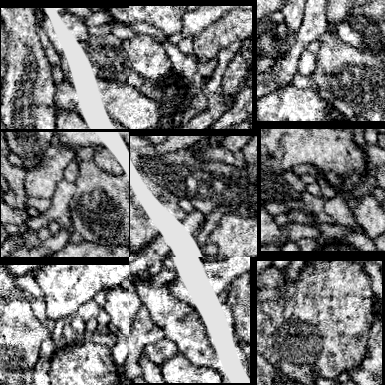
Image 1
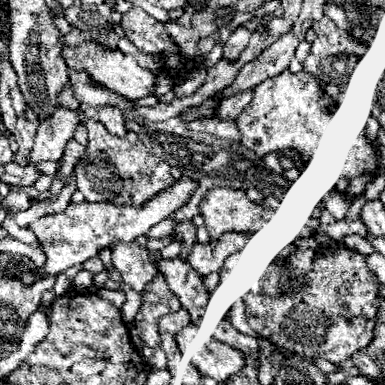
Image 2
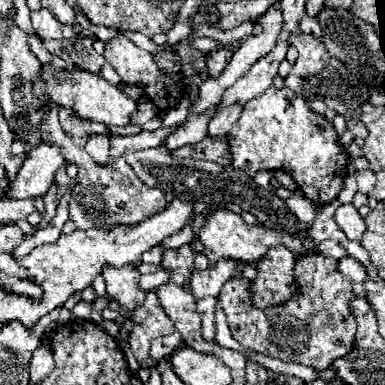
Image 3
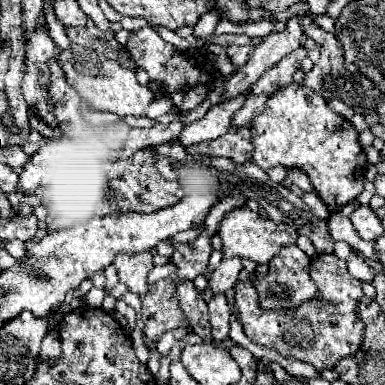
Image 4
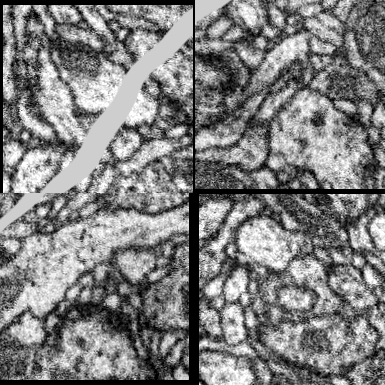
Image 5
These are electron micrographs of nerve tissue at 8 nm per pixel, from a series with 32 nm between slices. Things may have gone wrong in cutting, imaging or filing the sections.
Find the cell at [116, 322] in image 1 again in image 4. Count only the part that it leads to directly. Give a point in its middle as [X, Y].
[133, 271]

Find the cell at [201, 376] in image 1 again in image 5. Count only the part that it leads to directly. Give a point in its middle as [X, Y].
[226, 375]

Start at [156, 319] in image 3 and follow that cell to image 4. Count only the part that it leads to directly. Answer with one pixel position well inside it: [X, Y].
[161, 313]

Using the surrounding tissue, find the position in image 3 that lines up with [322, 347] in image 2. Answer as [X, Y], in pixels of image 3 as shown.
[307, 356]

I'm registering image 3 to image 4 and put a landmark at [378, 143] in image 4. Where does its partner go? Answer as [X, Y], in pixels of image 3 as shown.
[359, 141]

